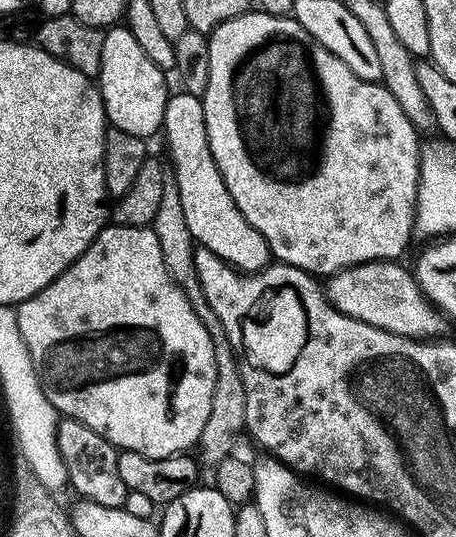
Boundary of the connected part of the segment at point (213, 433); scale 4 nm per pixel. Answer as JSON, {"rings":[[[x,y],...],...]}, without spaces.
{"rings":[[[167,173],[164,177],[164,189],[162,190],[161,205],[158,206],[157,215],[153,226],[157,233],[157,241],[161,241],[161,257],[165,257],[165,269],[173,277],[173,281],[185,293],[185,297],[193,305],[197,317],[201,317],[201,325],[209,333],[209,337],[215,346],[215,368],[217,369],[217,381],[213,385],[213,405],[209,409],[209,421],[205,421],[205,429],[201,433],[197,444],[198,458],[209,465],[216,465],[236,449],[235,442],[239,434],[244,434],[247,426],[245,409],[247,408],[247,390],[243,384],[241,363],[235,360],[236,348],[225,337],[225,329],[221,321],[217,321],[217,313],[213,313],[213,305],[205,301],[205,289],[201,289],[201,281],[197,277],[197,265],[195,264],[196,242],[189,233],[189,225],[185,221],[185,213],[181,209],[181,197],[177,193],[174,174]]]}

